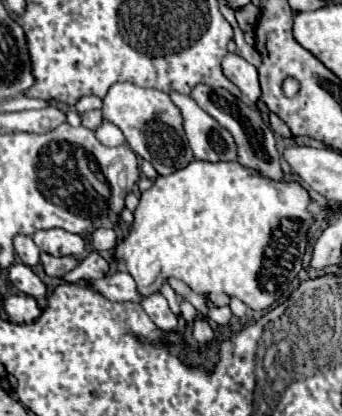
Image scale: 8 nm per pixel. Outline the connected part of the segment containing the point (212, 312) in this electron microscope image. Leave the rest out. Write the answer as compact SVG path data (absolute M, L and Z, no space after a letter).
M209 306L209 318L213 320L213 322L217 322L217 324L221 324L221 326L227 326L229 322L231 322L231 310L227 308L227 306L223 306L223 308L211 308Z

